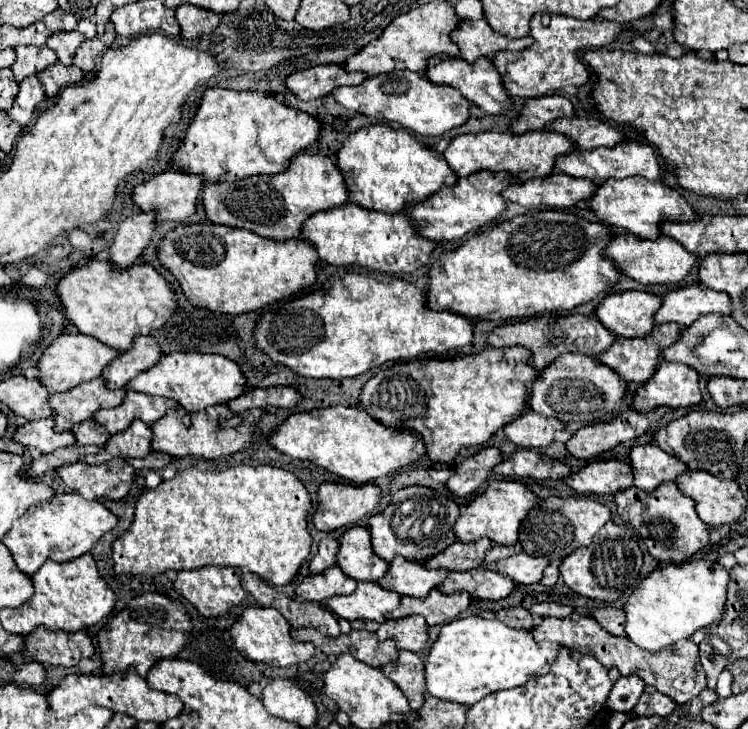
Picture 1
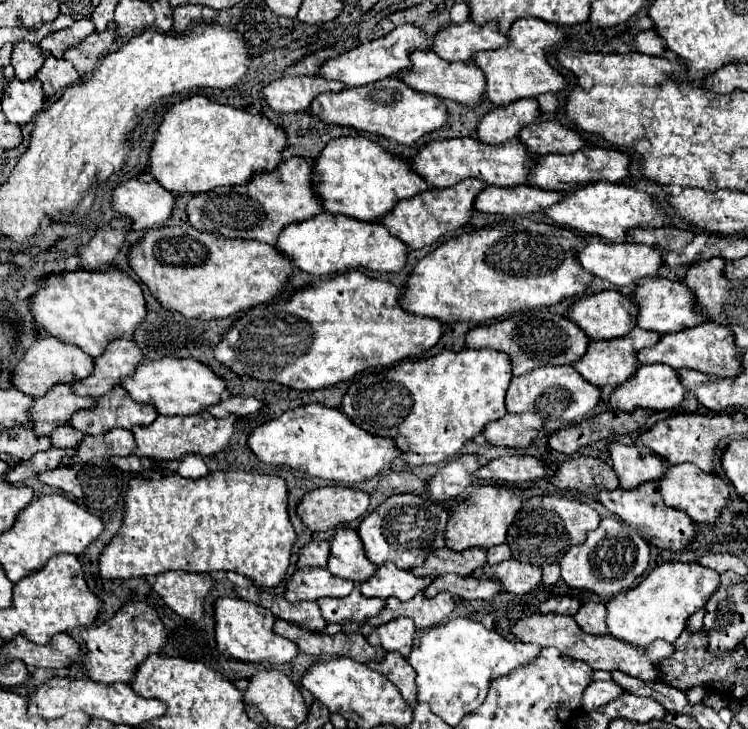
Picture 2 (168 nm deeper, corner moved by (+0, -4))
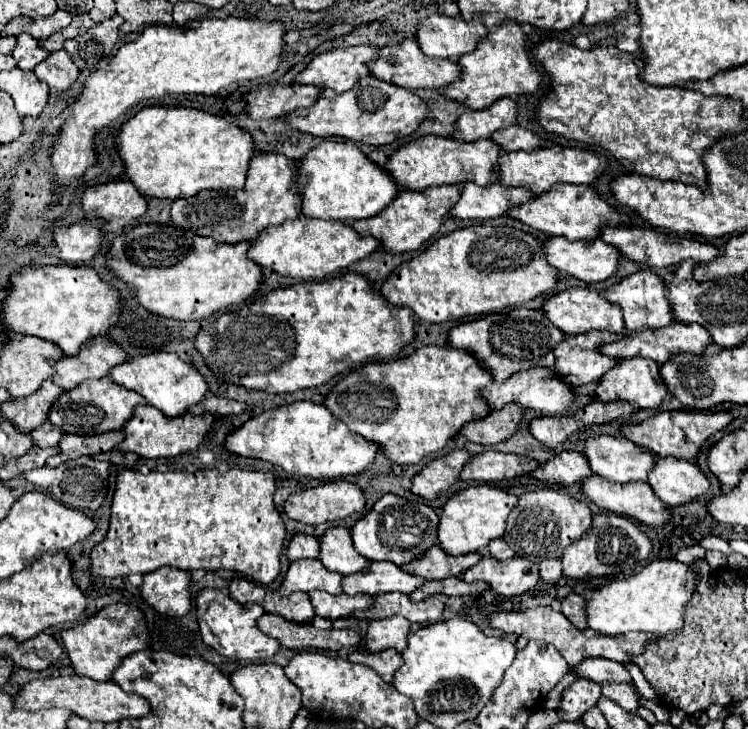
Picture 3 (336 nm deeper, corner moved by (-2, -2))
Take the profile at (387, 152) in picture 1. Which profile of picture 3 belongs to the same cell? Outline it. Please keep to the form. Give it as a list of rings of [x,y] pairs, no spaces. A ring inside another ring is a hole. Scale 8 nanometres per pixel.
[[[324,140],[316,148],[312,148],[302,160],[298,186],[302,192],[304,216],[322,220],[342,220],[346,224],[380,214],[400,194],[400,186],[396,184],[392,174],[382,166],[374,164],[350,140],[346,142]]]

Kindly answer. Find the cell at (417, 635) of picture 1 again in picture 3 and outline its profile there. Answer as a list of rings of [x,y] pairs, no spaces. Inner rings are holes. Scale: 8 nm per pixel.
[[[390,616],[384,620],[370,620],[366,634],[368,652],[382,652],[386,648],[394,648],[402,652],[408,644],[408,634],[412,632],[412,624],[402,616]]]

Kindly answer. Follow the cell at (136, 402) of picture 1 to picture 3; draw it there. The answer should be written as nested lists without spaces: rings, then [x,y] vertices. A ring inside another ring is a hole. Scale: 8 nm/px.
[[[106,376],[100,380],[82,382],[82,386],[78,386],[76,390],[64,392],[62,398],[58,398],[58,402],[54,402],[54,406],[50,408],[48,422],[52,422],[54,426],[60,426],[66,434],[94,436],[110,430],[122,430],[124,424],[132,418],[134,406],[138,404],[144,404],[144,398],[140,394],[124,386],[118,386]]]

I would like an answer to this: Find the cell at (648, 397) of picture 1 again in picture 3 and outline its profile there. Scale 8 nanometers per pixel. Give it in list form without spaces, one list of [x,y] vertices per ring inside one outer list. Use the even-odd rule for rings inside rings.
[[[626,358],[598,384],[596,396],[602,402],[626,400],[638,408],[658,408],[668,396],[660,378],[660,364],[646,358]]]

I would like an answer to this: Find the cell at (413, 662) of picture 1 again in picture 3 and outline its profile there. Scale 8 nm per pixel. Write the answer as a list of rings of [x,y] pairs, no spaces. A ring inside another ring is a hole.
[[[382,650],[376,654],[362,654],[362,652],[352,652],[348,656],[350,662],[358,662],[358,664],[366,664],[372,670],[376,670],[388,684],[394,682],[394,674],[398,672],[398,668],[402,666],[402,654],[396,650]]]

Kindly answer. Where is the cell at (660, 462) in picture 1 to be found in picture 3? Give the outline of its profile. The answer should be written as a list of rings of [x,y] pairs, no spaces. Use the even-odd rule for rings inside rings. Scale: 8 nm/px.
[[[616,436],[586,440],[584,454],[594,474],[620,484],[646,480],[656,464],[656,456],[650,450]]]

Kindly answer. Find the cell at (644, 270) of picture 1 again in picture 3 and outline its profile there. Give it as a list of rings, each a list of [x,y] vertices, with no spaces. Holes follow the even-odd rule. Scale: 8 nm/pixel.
[[[566,238],[546,240],[548,262],[560,272],[584,282],[602,282],[620,270],[624,256],[604,240],[570,242]]]

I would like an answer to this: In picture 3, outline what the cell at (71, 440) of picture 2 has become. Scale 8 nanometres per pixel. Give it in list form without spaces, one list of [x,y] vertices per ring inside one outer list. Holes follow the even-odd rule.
[[[44,422],[44,424],[38,426],[38,430],[34,430],[30,436],[34,438],[34,442],[36,442],[40,448],[48,448],[48,446],[58,446],[58,442],[60,442],[60,438],[64,436],[64,432],[62,432],[58,426],[54,426],[54,424],[50,424],[50,422]]]

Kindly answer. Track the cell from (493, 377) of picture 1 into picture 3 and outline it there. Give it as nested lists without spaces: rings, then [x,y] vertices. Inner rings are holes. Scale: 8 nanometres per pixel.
[[[422,346],[412,356],[390,360],[390,362],[370,362],[354,372],[350,372],[344,380],[340,380],[332,394],[324,400],[328,410],[334,410],[334,416],[342,420],[352,432],[376,442],[396,464],[418,464],[424,456],[436,454],[446,444],[460,434],[464,424],[482,420],[490,414],[490,406],[482,396],[484,386],[488,386],[494,378],[486,372],[486,368],[466,350],[452,346]]]

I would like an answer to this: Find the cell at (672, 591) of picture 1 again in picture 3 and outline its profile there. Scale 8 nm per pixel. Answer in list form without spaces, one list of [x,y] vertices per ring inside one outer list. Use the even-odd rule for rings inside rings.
[[[654,560],[642,572],[596,590],[586,606],[588,626],[602,634],[676,634],[684,626],[684,604],[694,594],[698,582],[698,572],[692,570],[688,564],[682,564],[678,560]]]

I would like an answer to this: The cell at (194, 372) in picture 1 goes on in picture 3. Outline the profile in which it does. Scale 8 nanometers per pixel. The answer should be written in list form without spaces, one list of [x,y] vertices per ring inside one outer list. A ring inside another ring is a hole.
[[[148,354],[148,356],[130,358],[122,366],[110,370],[110,378],[120,386],[138,392],[140,396],[146,398],[150,406],[158,408],[164,416],[170,418],[186,414],[188,406],[202,402],[208,390],[206,378],[192,364],[182,362],[176,354]]]

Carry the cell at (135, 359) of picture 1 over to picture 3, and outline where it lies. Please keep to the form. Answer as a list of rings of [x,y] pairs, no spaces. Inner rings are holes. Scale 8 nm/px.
[[[108,336],[90,338],[90,342],[82,344],[82,350],[78,356],[66,356],[58,362],[54,362],[56,374],[54,384],[58,384],[64,390],[72,390],[80,386],[88,378],[104,378],[110,374],[110,370],[118,364],[124,364],[128,360],[126,350],[118,346]]]

